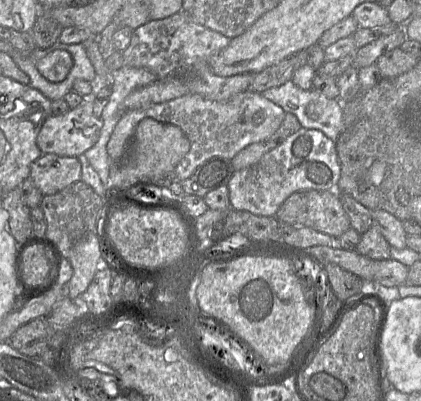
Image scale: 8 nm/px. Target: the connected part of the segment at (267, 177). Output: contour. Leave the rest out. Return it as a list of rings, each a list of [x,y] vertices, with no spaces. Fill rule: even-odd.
[[[301,128],[265,153],[254,165],[235,170],[227,187],[230,207],[255,215],[276,217],[282,203],[300,190],[336,191],[341,175],[335,141],[316,129]]]

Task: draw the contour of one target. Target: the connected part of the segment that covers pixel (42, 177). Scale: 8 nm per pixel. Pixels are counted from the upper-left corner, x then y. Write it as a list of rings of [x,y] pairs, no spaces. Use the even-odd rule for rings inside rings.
[[[42,154],[31,164],[29,178],[44,196],[52,195],[81,180],[81,168],[78,157]]]

